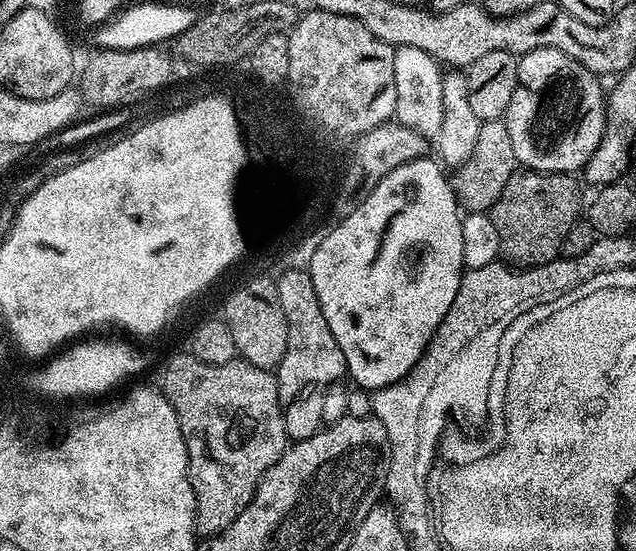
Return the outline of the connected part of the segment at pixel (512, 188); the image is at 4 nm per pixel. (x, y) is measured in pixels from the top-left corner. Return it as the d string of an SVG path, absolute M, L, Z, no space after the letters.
M514 172L491 209L495 230L499 230L499 243L504 244L505 256L509 256L509 260L521 260L521 264L549 260L557 244L560 244L565 229L569 228L574 213L583 212L577 178L576 175L563 172Z

